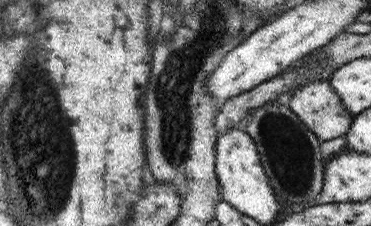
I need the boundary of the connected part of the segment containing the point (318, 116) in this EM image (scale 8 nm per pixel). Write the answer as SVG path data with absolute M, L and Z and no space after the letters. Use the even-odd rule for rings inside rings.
M325 79L304 85L294 94L287 107L319 142L344 135L353 118Z

